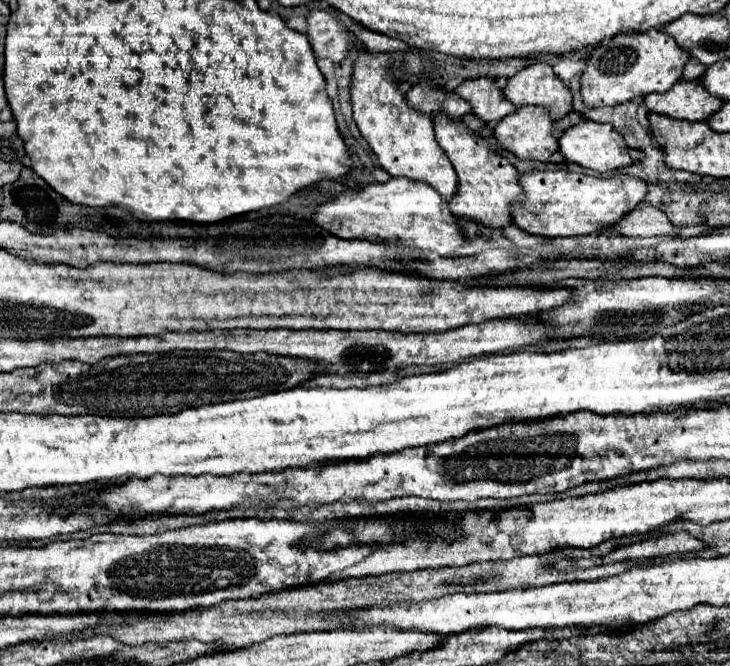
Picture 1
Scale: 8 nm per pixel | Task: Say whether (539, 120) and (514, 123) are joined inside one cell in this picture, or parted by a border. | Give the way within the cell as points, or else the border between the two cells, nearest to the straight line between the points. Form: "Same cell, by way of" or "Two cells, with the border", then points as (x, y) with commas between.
Same cell, by way of (527, 126)

